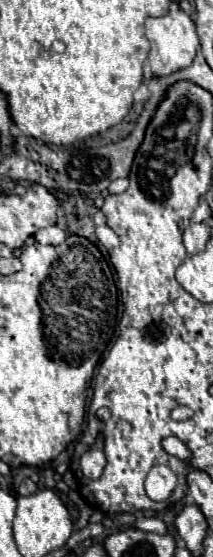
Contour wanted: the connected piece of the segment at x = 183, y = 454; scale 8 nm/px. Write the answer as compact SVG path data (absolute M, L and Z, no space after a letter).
M173 436L165 438L163 446L165 446L165 450L167 450L169 454L173 454L173 456L177 456L177 458L187 458L187 456L189 456L189 450L185 450L183 442L177 440L177 438L173 438Z

